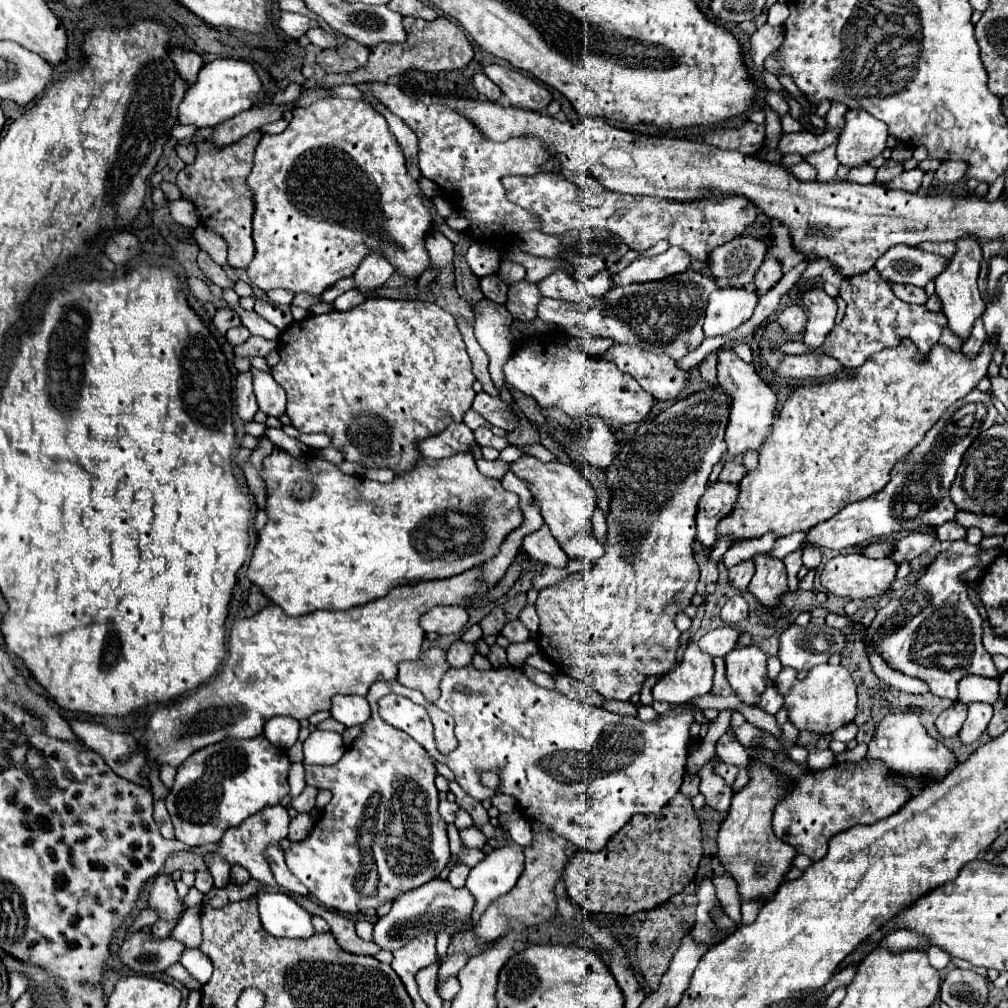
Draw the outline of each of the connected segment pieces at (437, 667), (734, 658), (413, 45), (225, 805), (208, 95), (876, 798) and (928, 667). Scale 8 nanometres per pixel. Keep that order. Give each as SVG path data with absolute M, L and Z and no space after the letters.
M426 649L418 661L398 665L398 681L410 689L420 691L430 703L440 697L440 679L450 669L442 649Z
M734 645L726 657L726 679L736 691L738 699L746 705L756 705L766 687L766 655L754 647Z
M404 17L402 19L404 29L408 39L404 43L380 43L372 49L370 61L366 67L356 69L350 75L326 75L322 83L318 83L322 89L330 89L334 85L342 85L342 83L366 83L366 81L388 81L394 75L404 75L406 71L418 69L418 71L452 71L452 69L462 69L470 63L470 59L474 57L472 45L466 37L466 33L452 23L446 17L438 17L434 21L424 21L424 19L412 19L412 17Z
M262 735L254 739L226 739L190 755L184 761L184 765L178 769L174 787L166 797L166 809L172 817L174 837L186 843L188 847L218 843L226 829L240 825L246 817L262 811L268 805L278 805L282 797L288 795L286 777L290 765L292 763L286 751L270 745L270 741L266 741L266 737Z
M214 59L200 69L198 81L186 91L180 107L178 107L178 121L182 125L214 127L226 119L236 117L238 113L250 109L254 105L254 95L262 91L262 81L254 67L242 59Z
M874 759L836 763L824 771L802 773L796 779L790 779L776 767L770 767L770 771L788 783L782 801L774 809L774 833L812 861L818 861L826 855L828 841L836 833L842 833L854 825L872 825L880 819L886 819L902 809L904 803L912 797L908 787L890 775L890 767L884 761Z
M958 539L950 549L938 553L926 575L912 583L902 597L892 599L880 609L868 627L868 637L886 663L906 675L924 679L934 695L948 699L958 697L956 685L968 673L998 679L1000 673L992 663L990 653L982 647L982 617L968 599L968 587L960 575L972 567L986 569L1002 551L1002 547L982 549L982 545Z

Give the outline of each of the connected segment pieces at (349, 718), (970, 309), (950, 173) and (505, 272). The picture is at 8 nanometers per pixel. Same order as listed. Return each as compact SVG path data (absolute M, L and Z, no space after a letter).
M334 695L330 715L346 727L364 725L370 717L370 705L366 697L358 695Z
M962 237L956 241L956 253L950 257L948 267L936 277L936 293L942 299L942 313L948 317L948 327L966 339L966 333L970 333L974 321L984 313L986 305L982 301L982 295L978 291L978 271L982 261L982 247L974 237Z
M944 161L936 171L934 171L934 179L942 181L942 183L956 183L958 179L962 179L966 171L966 163L960 161Z
M504 259L502 261L502 265L500 265L500 273L498 273L506 283L518 283L518 281L522 281L524 277L526 277L526 269L524 269L524 265L520 265L520 263L514 263L514 261L508 261L508 259Z

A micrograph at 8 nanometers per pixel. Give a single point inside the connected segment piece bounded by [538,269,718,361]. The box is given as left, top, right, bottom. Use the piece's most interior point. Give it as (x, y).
(666, 316)

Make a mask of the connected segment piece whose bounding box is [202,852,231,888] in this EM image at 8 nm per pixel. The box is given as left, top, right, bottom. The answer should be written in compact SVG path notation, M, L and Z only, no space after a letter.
M206 852L202 856L210 857L208 869L213 878L214 886L217 888L226 887L230 879L231 866L229 863L218 857L214 852Z

